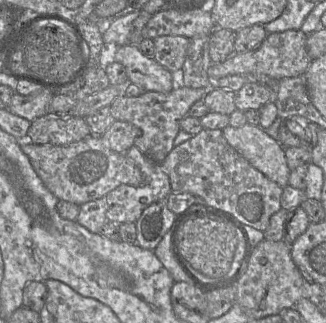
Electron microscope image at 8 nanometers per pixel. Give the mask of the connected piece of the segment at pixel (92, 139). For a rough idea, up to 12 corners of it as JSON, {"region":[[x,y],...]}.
{"region":[[91,134],[65,146],[17,141],[44,186],[80,206],[140,169]]}

